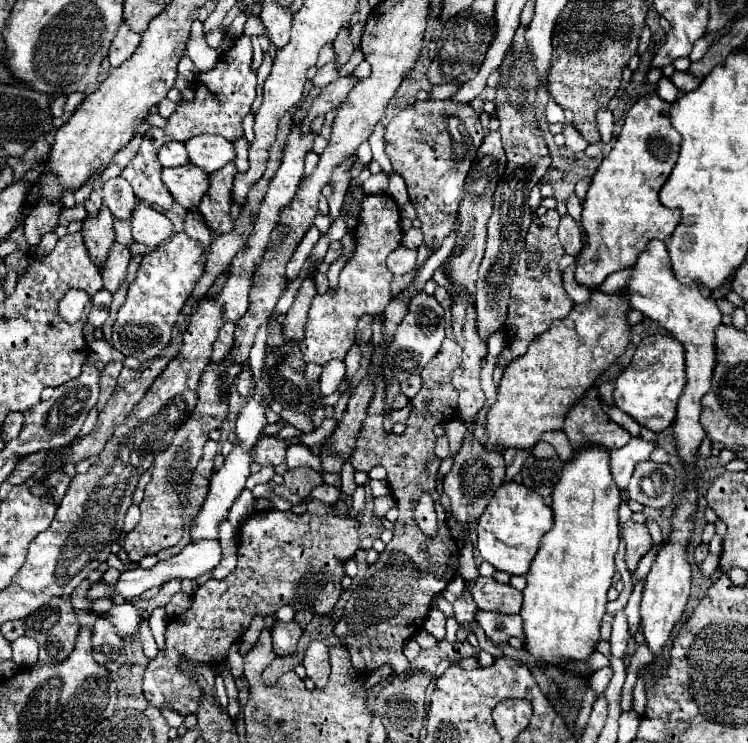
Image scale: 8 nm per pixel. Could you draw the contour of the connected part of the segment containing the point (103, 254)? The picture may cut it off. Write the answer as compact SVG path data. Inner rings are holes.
M101 206L99 214L95 218L87 216L83 220L83 240L85 246L89 250L91 262L95 262L95 266L99 270L105 268L111 246L115 244L115 230L113 230L113 214L107 210L107 206Z

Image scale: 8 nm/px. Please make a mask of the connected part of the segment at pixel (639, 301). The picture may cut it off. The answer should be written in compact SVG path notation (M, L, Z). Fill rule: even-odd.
M651 240L647 248L639 254L637 262L631 268L631 278L623 290L631 308L639 310L643 316L649 316L659 326L667 328L683 346L685 346L685 370L687 384L679 398L677 418L675 418L675 440L679 446L681 458L691 466L695 462L695 452L705 438L705 430L699 422L701 414L701 396L711 388L711 374L715 368L715 328L721 322L721 312L716 301L723 297L732 280L713 293L713 297L703 298L695 286L683 286L675 274L671 274L671 258L667 258L667 246L661 240Z

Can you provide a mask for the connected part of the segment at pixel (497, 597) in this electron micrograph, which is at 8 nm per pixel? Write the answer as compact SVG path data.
M479 576L473 588L473 598L481 610L503 614L519 614L521 610L521 592L511 584L501 584L493 578Z

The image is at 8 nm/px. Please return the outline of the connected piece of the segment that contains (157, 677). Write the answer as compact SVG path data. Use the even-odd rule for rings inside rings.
M311 500L307 504L307 512L297 516L293 512L281 512L281 510L261 510L255 512L239 530L239 552L237 552L237 568L223 580L207 580L197 588L193 594L191 608L169 620L165 640L167 650L159 652L155 660L149 662L145 670L145 696L151 704L163 706L169 704L181 714L189 714L197 710L197 702L201 696L201 690L195 686L195 680L185 678L177 672L179 658L185 656L193 664L213 664L227 658L229 646L241 638L241 634L247 630L253 616L261 614L275 614L283 604L291 604L295 610L301 608L315 608L317 614L327 614L333 610L341 596L341 578L345 576L343 562L345 558L351 558L359 548L359 536L357 536L357 520L353 516L339 518L335 516L333 506L327 506L319 500Z

